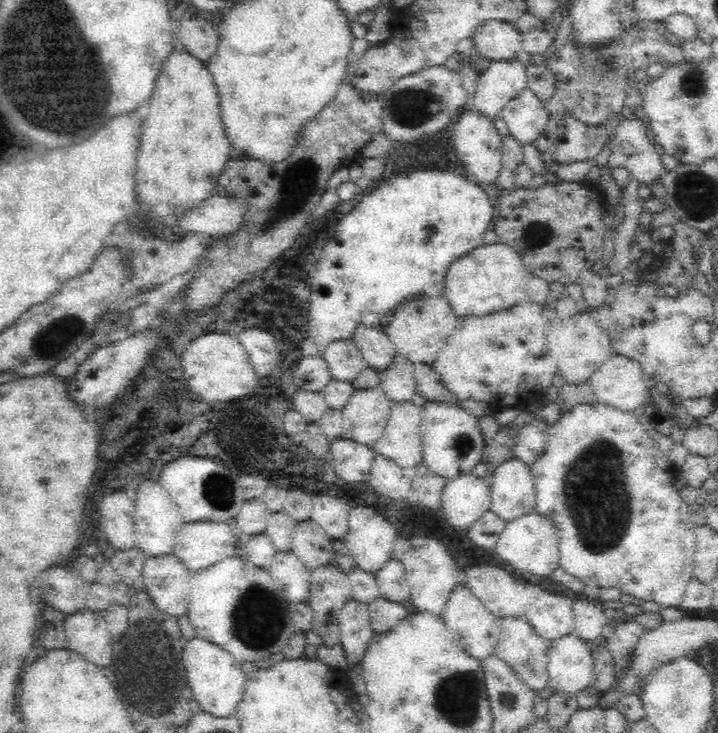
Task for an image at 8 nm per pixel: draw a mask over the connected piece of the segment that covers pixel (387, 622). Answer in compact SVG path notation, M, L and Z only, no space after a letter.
M381 596L367 604L367 613L371 627L376 633L385 633L394 629L409 614L404 604L390 602Z

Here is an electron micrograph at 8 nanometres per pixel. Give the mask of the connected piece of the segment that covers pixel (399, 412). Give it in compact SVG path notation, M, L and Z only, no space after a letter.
M391 402L391 413L382 434L370 447L376 455L412 472L423 461L420 419L421 407L412 402Z

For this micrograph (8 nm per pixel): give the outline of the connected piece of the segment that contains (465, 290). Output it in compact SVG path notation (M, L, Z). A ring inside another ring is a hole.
M498 241L482 244L450 262L444 280L443 296L456 316L490 316L527 300L526 278L529 275L523 260L510 246Z

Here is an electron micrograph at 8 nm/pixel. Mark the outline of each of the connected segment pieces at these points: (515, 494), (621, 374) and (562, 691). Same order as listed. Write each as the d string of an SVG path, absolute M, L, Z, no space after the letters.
M514 457L500 462L484 478L490 493L488 510L509 521L531 512L534 484L529 466Z
M612 354L587 380L598 403L621 411L646 408L647 386L640 365L628 357Z
M574 633L549 641L547 647L547 685L549 695L576 698L592 681L593 665L587 643Z

